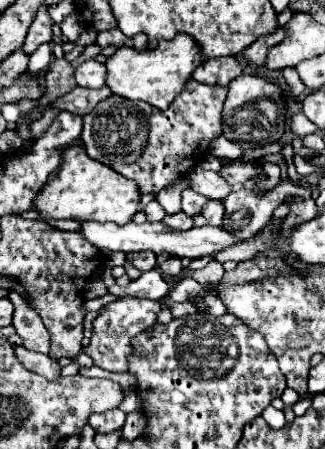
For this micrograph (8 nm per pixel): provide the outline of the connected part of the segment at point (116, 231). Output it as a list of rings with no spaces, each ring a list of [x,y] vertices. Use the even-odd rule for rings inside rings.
[[[83,222],[81,224],[81,234],[97,248],[101,250],[111,250],[111,252],[141,252],[141,250],[149,250],[153,254],[171,254],[177,258],[201,258],[201,256],[213,256],[221,250],[225,250],[227,246],[233,246],[241,240],[229,236],[229,232],[225,232],[221,226],[201,226],[201,228],[191,228],[191,230],[173,230],[161,222],[145,222],[145,224],[135,224],[135,222],[127,222],[123,226],[113,224],[113,222]]]

